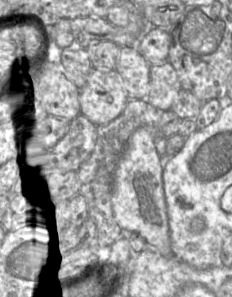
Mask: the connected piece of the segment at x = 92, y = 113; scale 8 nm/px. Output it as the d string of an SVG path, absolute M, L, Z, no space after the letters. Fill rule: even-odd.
M92 69L87 82L80 89L80 113L95 126L105 126L119 117L129 98L116 70Z

